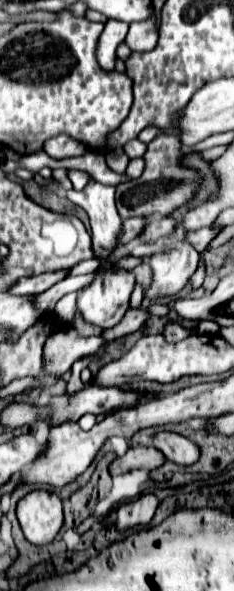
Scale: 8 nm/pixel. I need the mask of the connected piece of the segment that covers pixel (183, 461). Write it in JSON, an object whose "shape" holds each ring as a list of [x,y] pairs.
{"shape":[[[159,432],[155,438],[155,448],[159,448],[167,460],[179,466],[191,466],[199,460],[201,450],[189,438],[173,434],[173,432]]]}

